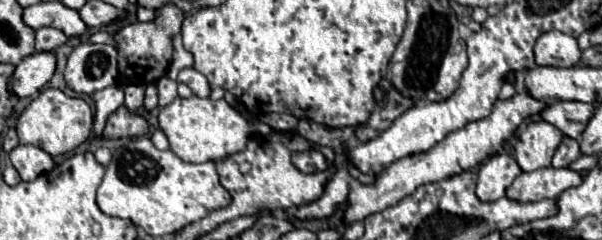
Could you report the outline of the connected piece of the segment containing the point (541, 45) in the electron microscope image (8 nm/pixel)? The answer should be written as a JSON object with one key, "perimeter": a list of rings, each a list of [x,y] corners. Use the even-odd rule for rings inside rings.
{"perimeter":[[[547,31],[535,41],[535,63],[549,67],[573,67],[581,59],[575,37],[561,31]]]}

